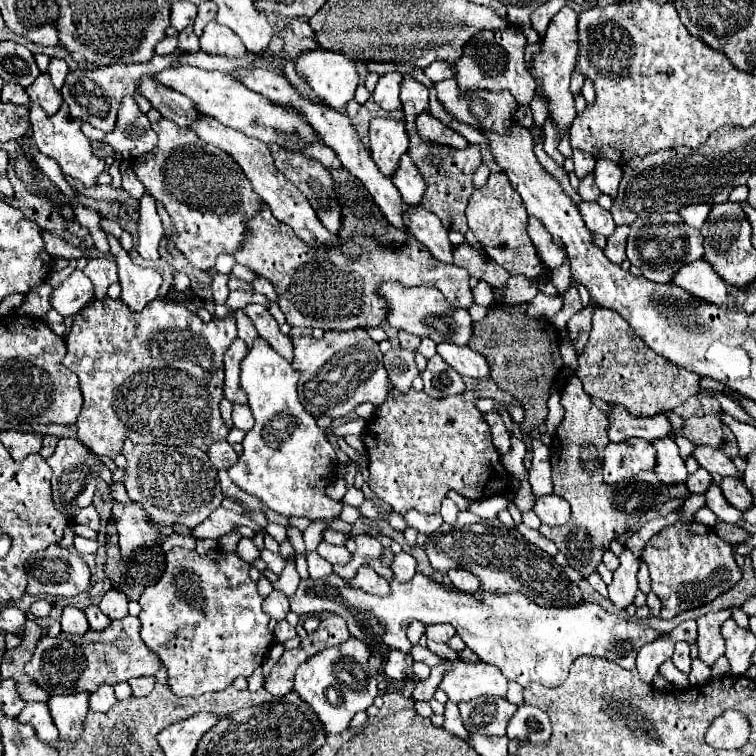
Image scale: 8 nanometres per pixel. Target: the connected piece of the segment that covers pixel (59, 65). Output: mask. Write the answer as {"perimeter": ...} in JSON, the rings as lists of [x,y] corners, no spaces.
{"perimeter":[[[52,58],[50,60],[50,66],[48,66],[48,74],[52,78],[52,84],[56,90],[60,90],[64,86],[64,80],[66,80],[66,74],[68,74],[68,64],[64,60],[58,60],[58,58]]]}

